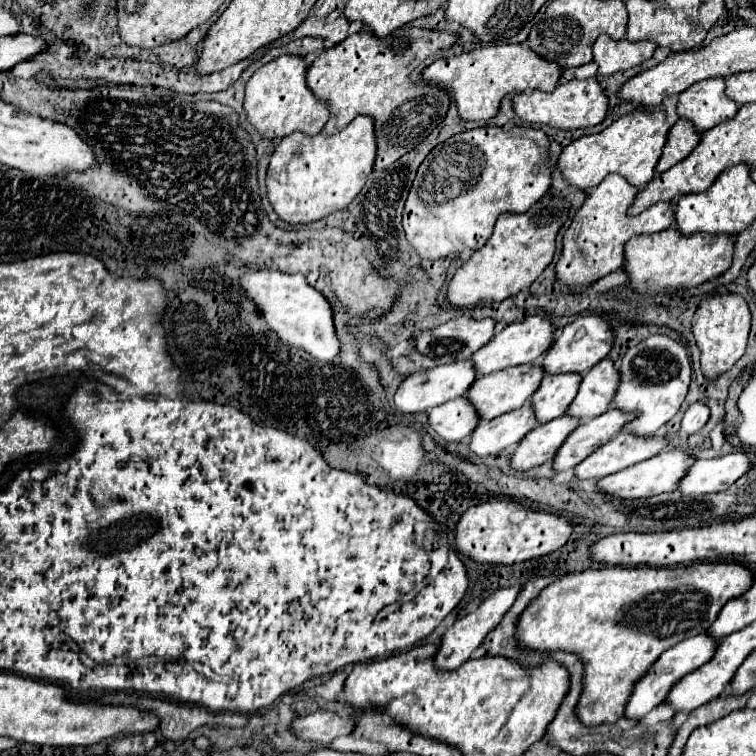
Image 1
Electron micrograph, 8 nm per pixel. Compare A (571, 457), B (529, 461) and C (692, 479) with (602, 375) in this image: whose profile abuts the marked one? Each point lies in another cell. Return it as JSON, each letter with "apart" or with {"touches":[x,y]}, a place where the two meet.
{"A":{"touches":[595,416]},"B":{"touches":[574,416]},"C":"apart"}

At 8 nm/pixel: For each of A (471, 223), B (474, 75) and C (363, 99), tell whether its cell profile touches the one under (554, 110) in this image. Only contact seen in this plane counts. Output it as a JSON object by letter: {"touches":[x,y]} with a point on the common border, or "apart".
{"A":{"touches":[533,125]},"B":{"touches":[537,89]},"C":"apart"}

